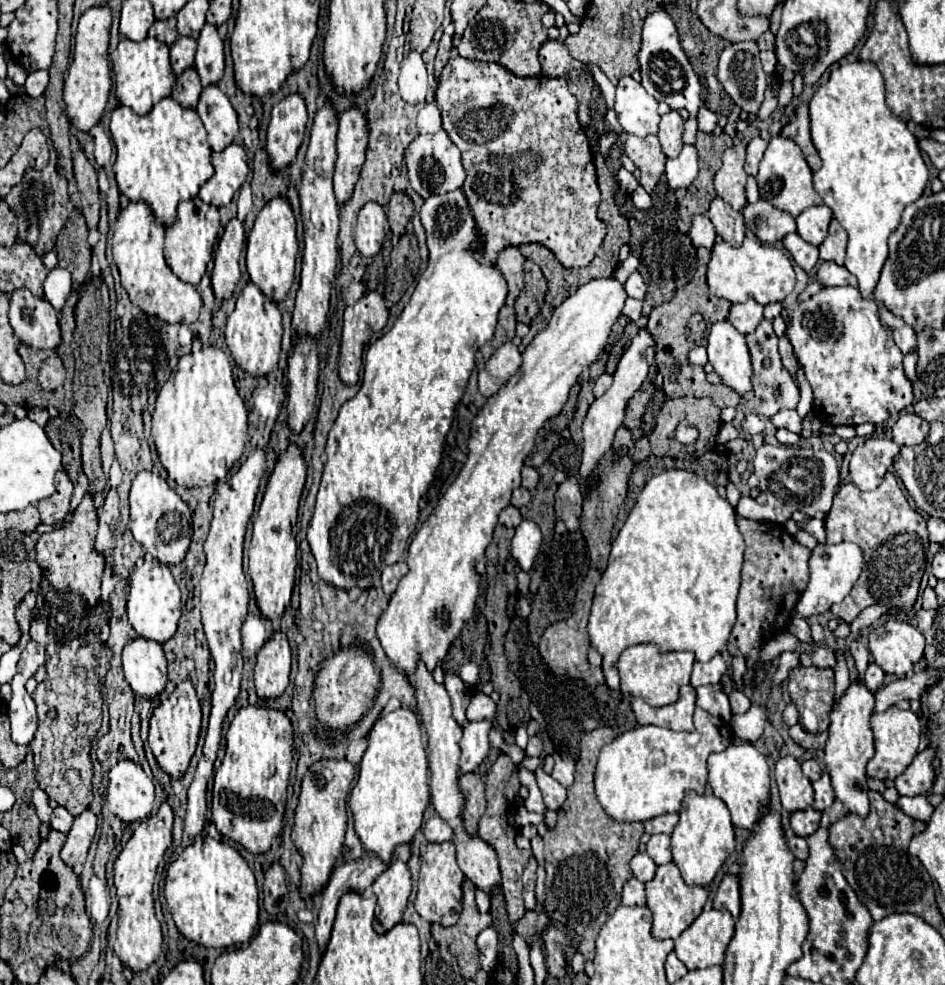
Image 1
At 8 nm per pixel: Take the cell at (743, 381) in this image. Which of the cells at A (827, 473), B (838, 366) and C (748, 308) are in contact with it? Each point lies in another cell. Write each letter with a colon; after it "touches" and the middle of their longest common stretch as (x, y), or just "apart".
A: apart
B: apart
C: touches (735, 328)

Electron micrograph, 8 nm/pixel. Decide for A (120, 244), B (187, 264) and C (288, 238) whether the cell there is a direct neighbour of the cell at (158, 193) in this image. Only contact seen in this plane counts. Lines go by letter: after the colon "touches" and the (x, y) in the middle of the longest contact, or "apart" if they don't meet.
A: touches (150, 206)
B: touches (177, 206)
C: apart

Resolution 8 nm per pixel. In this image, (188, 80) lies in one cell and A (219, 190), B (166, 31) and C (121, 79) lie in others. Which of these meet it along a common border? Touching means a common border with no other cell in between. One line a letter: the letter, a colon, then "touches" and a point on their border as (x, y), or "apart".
A: apart
B: apart
C: touches (173, 85)

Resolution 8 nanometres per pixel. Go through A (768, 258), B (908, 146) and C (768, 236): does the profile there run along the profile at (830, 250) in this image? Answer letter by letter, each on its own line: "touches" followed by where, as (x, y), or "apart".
A: apart
B: touches (847, 238)
C: apart

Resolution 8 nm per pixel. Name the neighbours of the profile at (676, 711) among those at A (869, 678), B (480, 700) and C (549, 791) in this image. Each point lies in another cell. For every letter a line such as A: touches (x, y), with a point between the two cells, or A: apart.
A: apart
B: apart
C: apart

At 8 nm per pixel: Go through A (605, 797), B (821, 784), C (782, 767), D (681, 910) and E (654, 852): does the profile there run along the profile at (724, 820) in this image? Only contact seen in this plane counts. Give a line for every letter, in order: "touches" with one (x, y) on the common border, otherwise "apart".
A: touches (683, 796)
B: apart
C: apart
D: touches (684, 879)
E: touches (671, 846)

